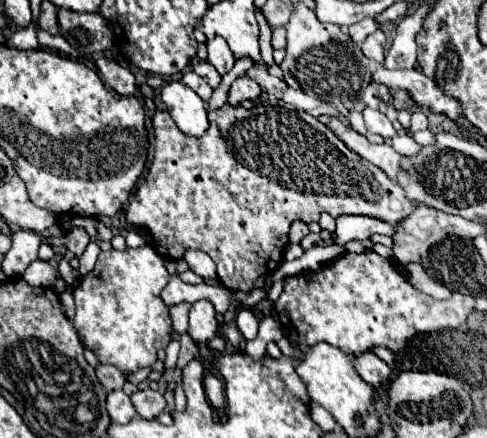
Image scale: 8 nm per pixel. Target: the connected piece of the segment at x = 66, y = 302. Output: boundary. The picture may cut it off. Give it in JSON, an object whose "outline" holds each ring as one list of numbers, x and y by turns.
{"outline":[[65,291,64,293,60,294,60,302,64,313,67,315,67,317,72,319,75,315,75,303,73,295,70,292]]}

